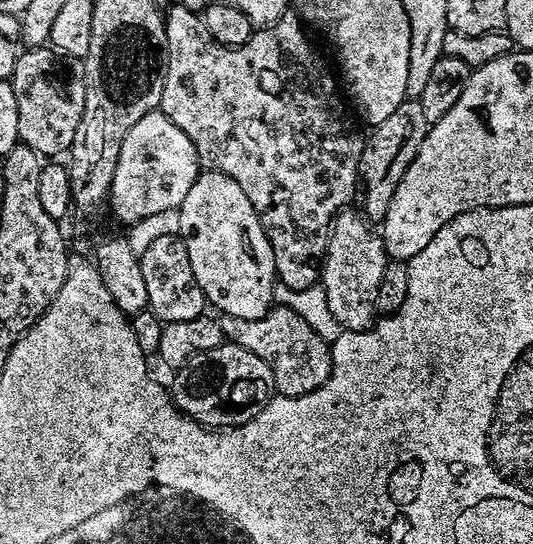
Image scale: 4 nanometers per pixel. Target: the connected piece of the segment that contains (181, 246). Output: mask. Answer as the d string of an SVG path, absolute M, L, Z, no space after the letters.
M178 234L162 235L140 256L143 280L147 286L148 309L162 323L179 323L183 319L195 319L206 312L207 302L195 275L191 271L191 259L187 255L187 243Z

